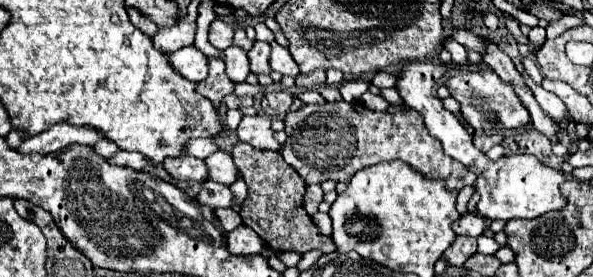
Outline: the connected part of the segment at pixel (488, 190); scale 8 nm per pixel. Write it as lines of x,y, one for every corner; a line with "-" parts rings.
434,62
406,64
402,68
402,74
398,78
396,88
398,88
404,104
424,116
426,128
430,130
430,134
434,138
438,138
442,142
444,152
450,158
462,162
472,172
476,172
476,176
478,176
476,190
480,194
480,202
476,206
478,214
484,218
490,218
490,220
508,222
512,218
536,218
544,212
564,208
566,200
560,194
558,186
566,180
566,176
560,170
544,166
542,162
538,162
536,156
530,156
530,154
504,156
498,162
492,162
484,152
474,148
472,136
466,132
462,122
442,106
440,98
432,96
432,86
434,86
436,78
440,78
444,72
446,72
446,66
442,66
438,62
436,64

